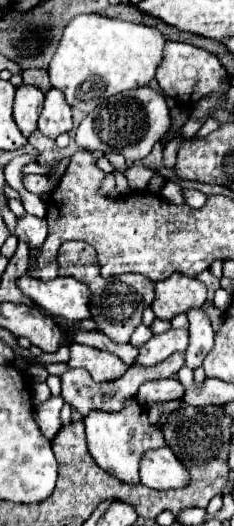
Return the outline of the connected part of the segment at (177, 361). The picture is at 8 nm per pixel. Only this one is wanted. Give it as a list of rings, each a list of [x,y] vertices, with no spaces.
[[[176,352],[172,356],[168,356],[168,360],[162,360],[160,364],[154,366],[144,366],[144,364],[132,364],[126,368],[126,372],[112,380],[112,382],[94,382],[92,376],[84,370],[84,368],[70,368],[68,372],[64,372],[62,378],[62,398],[74,406],[82,416],[86,416],[86,412],[90,412],[92,408],[98,410],[106,410],[106,412],[118,412],[122,410],[122,404],[126,398],[134,398],[134,392],[138,392],[140,384],[146,380],[162,380],[162,378],[172,378],[176,376],[176,372],[184,366],[184,354]]]

